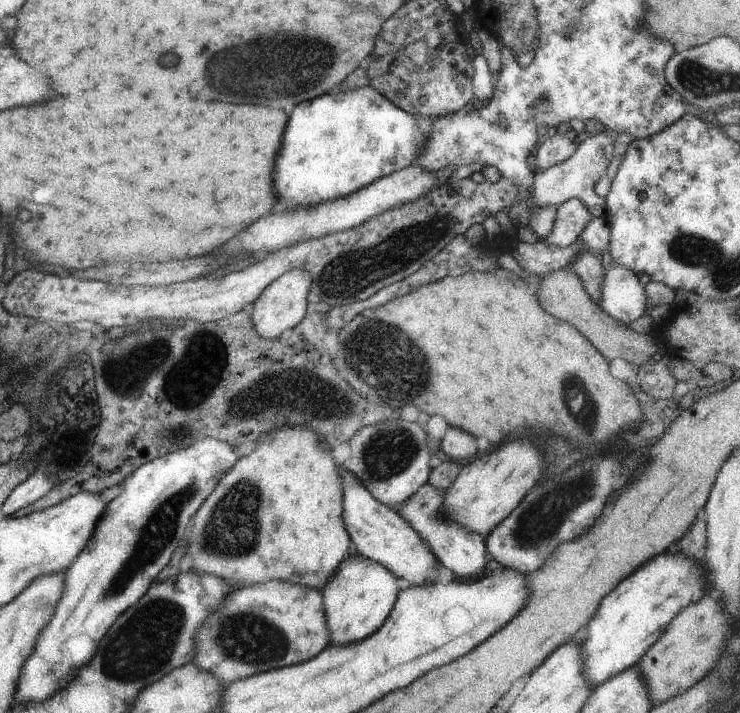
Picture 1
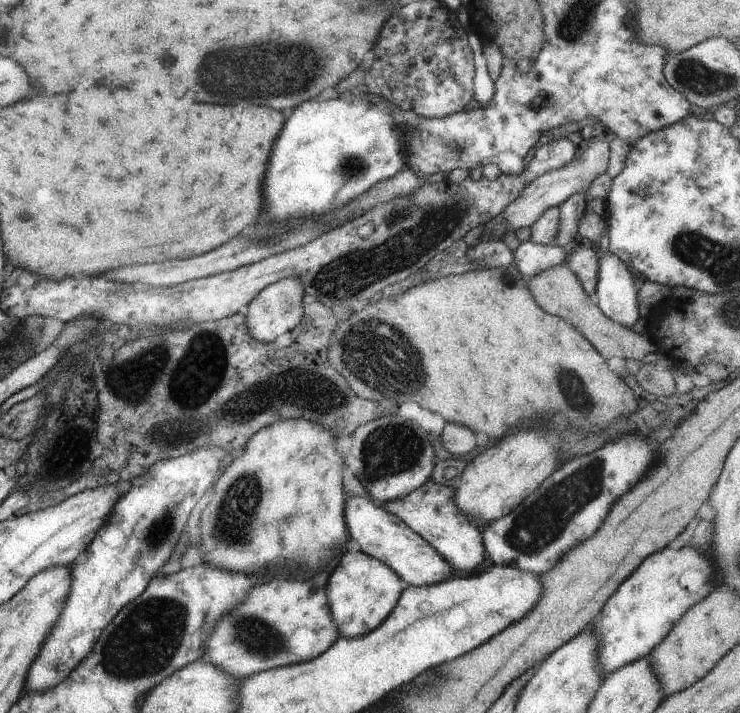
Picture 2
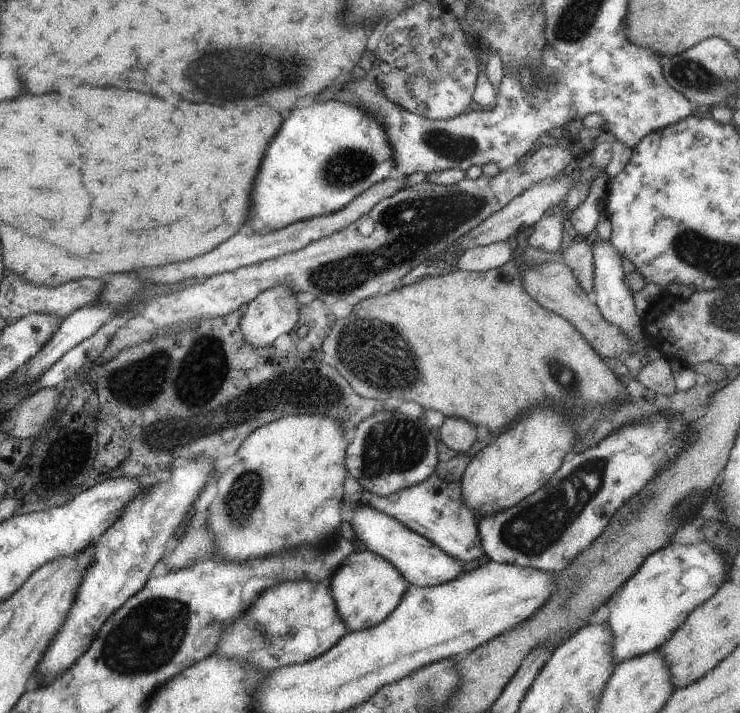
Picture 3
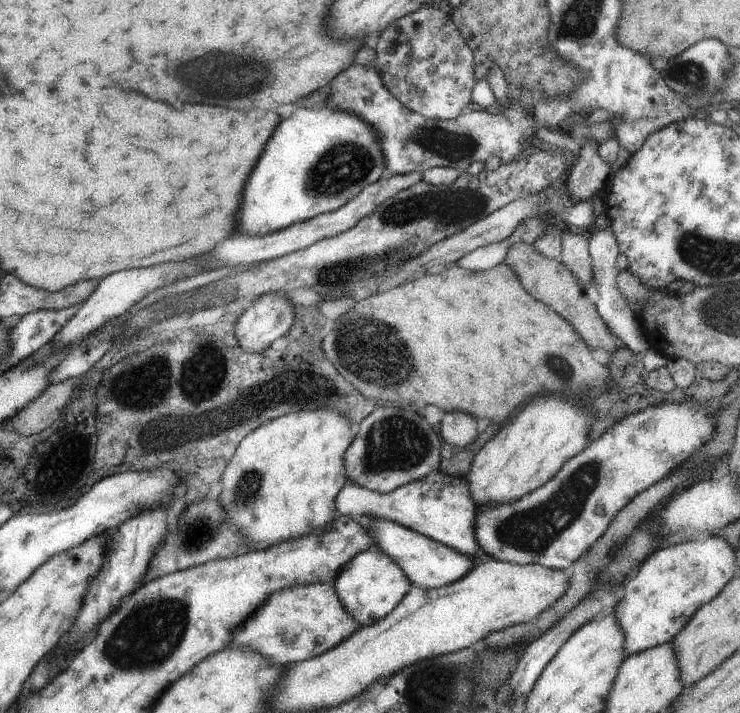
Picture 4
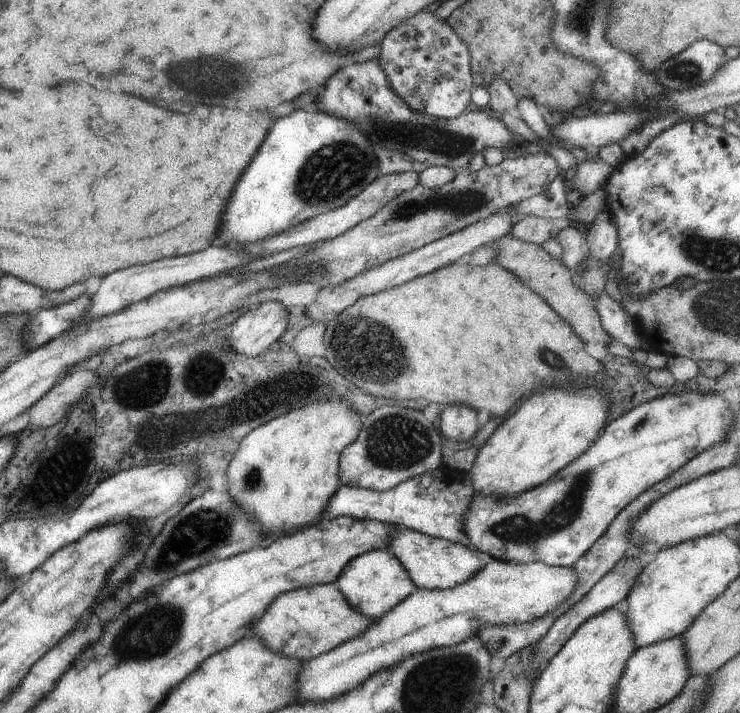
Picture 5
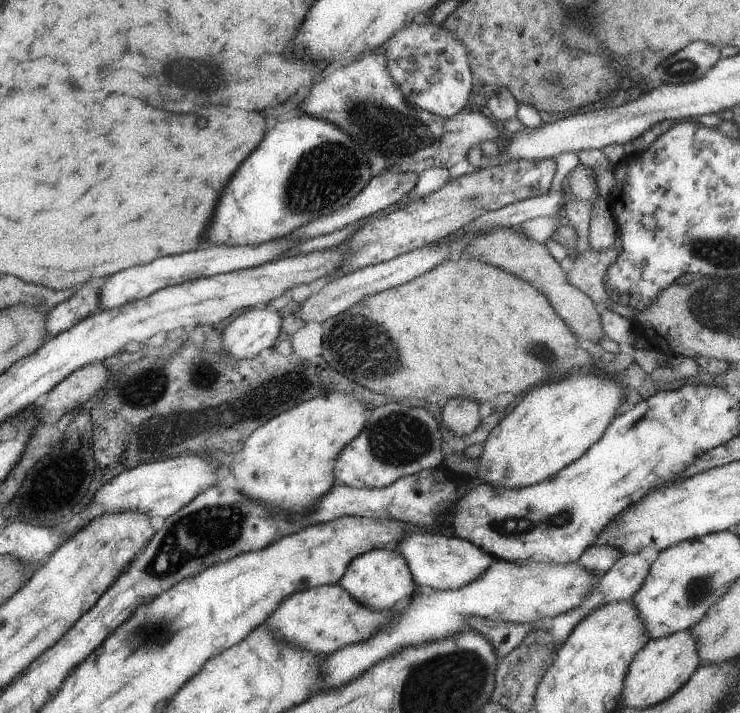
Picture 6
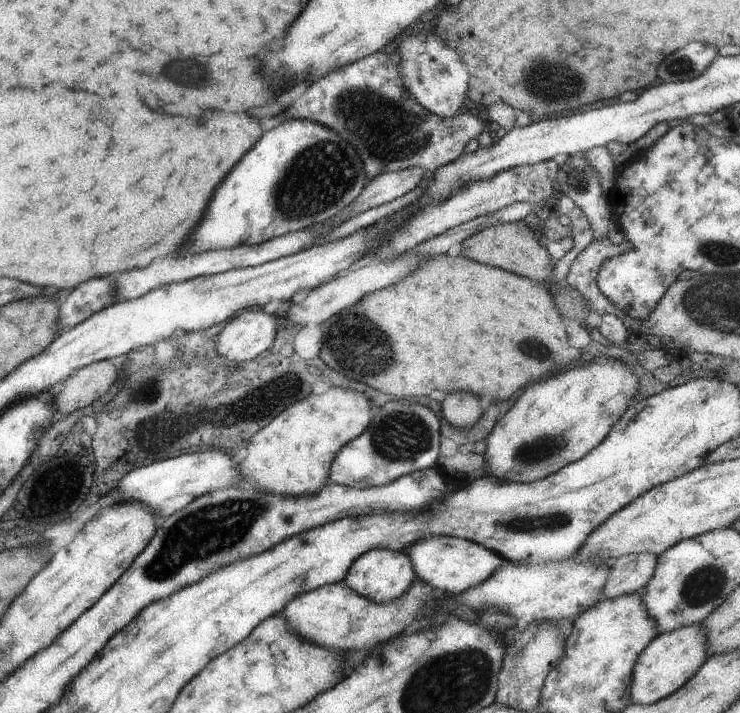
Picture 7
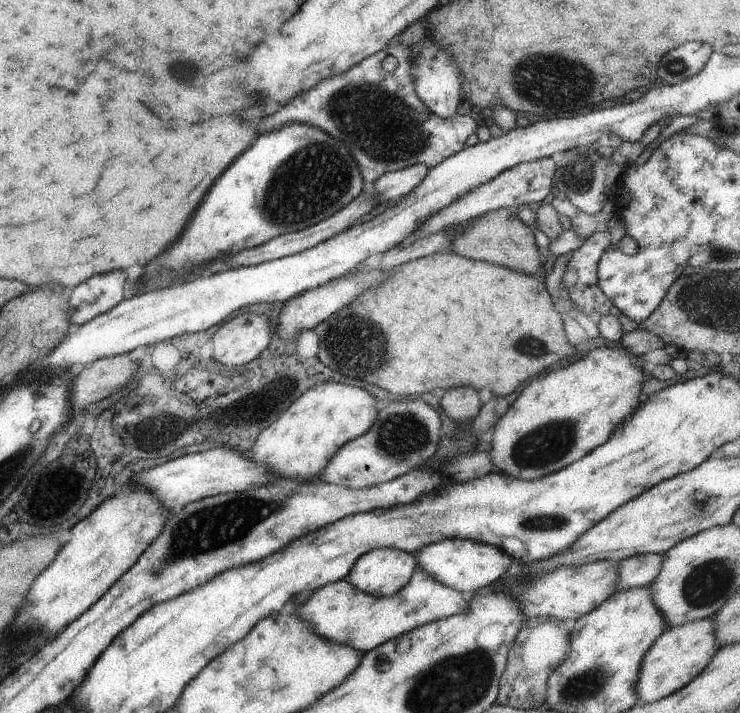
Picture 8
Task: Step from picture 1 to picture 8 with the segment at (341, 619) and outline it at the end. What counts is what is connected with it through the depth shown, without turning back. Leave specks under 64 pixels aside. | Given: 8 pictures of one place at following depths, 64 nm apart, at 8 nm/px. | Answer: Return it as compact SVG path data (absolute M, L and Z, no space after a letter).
M377 548L355 560L347 574L348 584L377 598L395 594L409 582L416 570L410 553L393 548Z

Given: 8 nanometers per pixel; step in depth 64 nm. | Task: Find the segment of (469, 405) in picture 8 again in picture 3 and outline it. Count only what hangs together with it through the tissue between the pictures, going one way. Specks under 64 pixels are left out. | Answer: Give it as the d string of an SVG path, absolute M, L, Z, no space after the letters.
M444 418L436 437L442 445L455 454L465 453L477 438L475 428L461 418Z

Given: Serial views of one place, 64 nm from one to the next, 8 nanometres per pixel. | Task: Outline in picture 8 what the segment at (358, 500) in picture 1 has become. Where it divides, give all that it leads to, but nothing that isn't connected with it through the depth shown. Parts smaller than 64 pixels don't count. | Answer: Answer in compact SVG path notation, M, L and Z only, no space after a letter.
M449 538L417 548L413 558L415 558L416 569L425 572L425 576L431 576L437 584L443 584L466 596L486 589L496 582L513 561L512 558L509 558L509 554L501 552L499 548L473 542L473 540Z

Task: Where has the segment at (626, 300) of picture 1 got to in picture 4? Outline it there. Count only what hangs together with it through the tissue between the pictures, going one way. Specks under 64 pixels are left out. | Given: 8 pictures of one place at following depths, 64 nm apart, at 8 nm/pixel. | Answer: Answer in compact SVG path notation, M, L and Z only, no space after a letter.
M607 228L603 230L593 229L587 234L588 235L588 252L591 258L591 271L592 271L592 282L595 284L595 290L597 291L597 301L595 302L596 312L601 316L605 325L619 340L621 340L625 347L631 350L633 353L646 352L650 347L648 339L646 337L644 325L638 318L638 314L633 312L633 308L630 308L615 284L615 278L619 271L615 267L615 260L619 254L617 248L617 242L613 240L613 234Z

